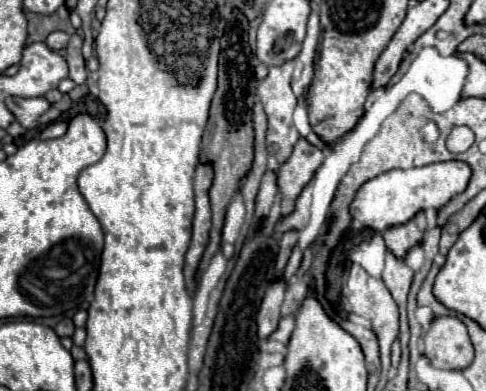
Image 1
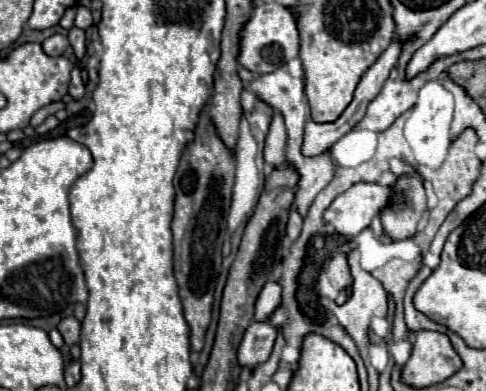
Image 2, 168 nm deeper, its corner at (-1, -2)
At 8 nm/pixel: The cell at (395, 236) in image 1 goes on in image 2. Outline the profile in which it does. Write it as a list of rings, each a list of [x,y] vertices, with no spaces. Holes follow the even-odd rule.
[[[400,175],[392,183],[392,203],[380,211],[380,221],[392,239],[408,239],[416,233],[424,211],[426,193],[422,179],[414,175]]]

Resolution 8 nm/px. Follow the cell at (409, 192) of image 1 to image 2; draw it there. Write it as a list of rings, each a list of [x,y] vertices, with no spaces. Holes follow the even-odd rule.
[[[356,183],[332,201],[332,205],[324,211],[324,221],[332,225],[336,233],[344,237],[356,237],[376,215],[380,215],[380,211],[388,205],[390,195],[390,187]]]

